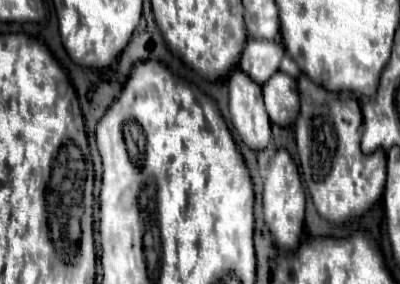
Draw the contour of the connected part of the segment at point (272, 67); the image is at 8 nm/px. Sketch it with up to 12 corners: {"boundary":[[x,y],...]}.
{"boundary":[[254,40],[244,46],[240,64],[264,84],[278,70],[284,46]]}

